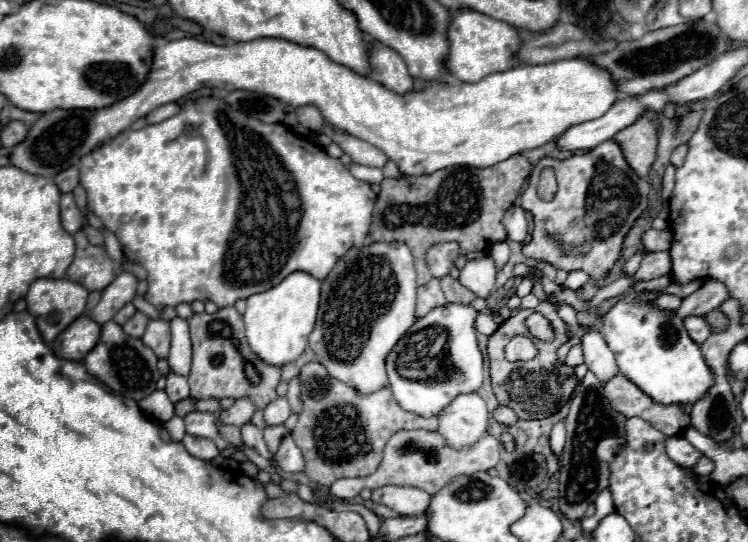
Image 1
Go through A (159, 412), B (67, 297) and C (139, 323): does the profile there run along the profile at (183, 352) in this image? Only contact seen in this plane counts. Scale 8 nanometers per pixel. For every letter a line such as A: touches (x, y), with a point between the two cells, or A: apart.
A: apart
B: apart
C: apart

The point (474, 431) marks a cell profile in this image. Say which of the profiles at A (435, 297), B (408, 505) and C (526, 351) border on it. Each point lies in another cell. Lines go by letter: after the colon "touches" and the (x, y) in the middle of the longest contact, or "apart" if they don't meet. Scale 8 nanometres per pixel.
A: apart
B: apart
C: apart

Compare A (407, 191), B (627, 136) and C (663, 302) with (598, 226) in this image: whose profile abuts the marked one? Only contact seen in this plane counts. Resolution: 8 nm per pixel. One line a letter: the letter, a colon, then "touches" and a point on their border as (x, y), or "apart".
A: touches (525, 183)
B: touches (627, 161)
C: apart

